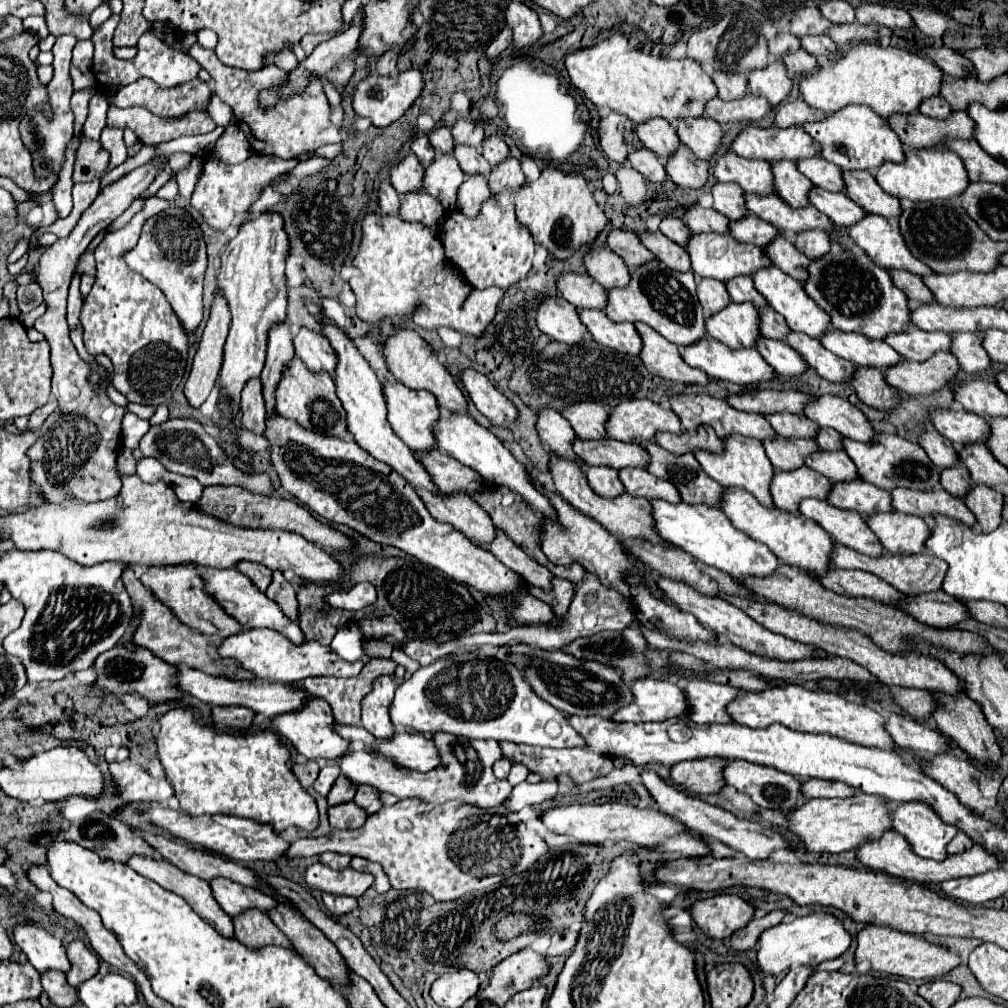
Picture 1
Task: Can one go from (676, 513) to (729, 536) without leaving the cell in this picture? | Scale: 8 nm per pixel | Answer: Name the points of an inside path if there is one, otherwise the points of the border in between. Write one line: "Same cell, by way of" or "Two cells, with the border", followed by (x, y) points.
Same cell, by way of (702, 530)

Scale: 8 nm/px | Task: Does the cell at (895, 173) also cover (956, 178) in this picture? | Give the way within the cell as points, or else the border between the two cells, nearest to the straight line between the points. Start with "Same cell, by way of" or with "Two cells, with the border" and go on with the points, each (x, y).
Same cell, by way of (913, 176), (952, 185)

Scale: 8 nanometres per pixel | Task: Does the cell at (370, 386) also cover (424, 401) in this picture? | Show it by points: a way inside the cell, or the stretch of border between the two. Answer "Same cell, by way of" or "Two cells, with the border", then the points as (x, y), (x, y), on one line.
Two cells, with the border (384, 384), (383, 392), (387, 403), (389, 424), (395, 431), (395, 434), (413, 451), (413, 454), (418, 456)

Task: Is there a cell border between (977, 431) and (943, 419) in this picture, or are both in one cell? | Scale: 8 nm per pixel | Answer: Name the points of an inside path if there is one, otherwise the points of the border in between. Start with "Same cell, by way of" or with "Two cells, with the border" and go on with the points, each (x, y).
Same cell, by way of (963, 426)

